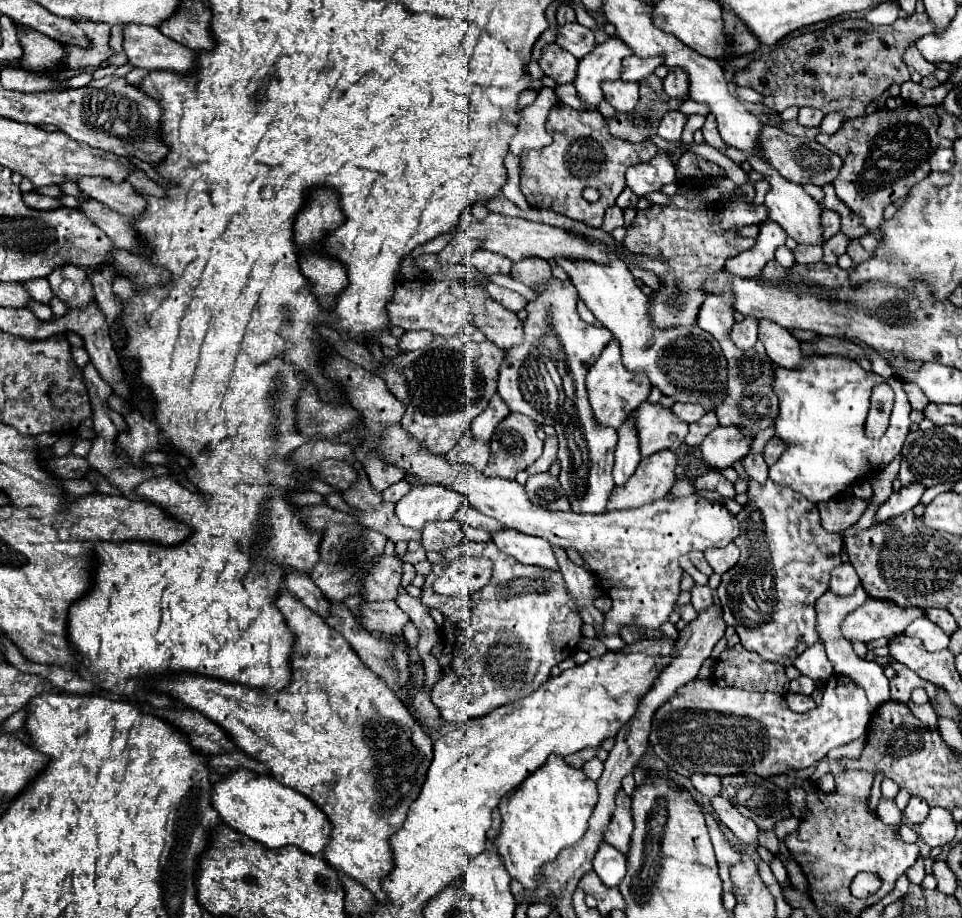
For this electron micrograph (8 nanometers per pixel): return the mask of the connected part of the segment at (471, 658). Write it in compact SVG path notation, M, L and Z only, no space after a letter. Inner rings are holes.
M465 538L457 546L461 546L461 556L489 558L493 562L493 574L489 584L465 598L445 598L437 594L431 584L445 570L445 564L453 562L453 548L447 548L443 552L443 562L433 564L433 572L425 578L425 584L421 588L423 590L421 602L429 608L441 610L445 616L445 624L441 628L445 638L445 648L443 654L437 658L442 676L431 690L431 700L437 706L443 720L461 726L471 718L489 714L491 710L503 704L515 702L517 698L525 698L531 692L535 692L549 678L551 668L563 662L565 658L569 658L573 650L577 650L583 622L577 614L573 598L565 590L565 582L559 572L551 572L539 566L519 564L513 556L501 554L495 542L471 542Z

